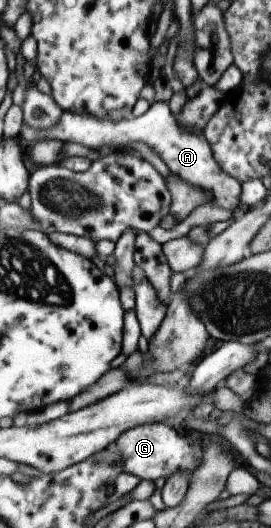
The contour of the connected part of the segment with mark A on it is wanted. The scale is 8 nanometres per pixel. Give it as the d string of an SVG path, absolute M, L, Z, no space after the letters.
M155 101L149 105L149 108L141 115L132 117L131 119L123 120L99 120L93 116L77 116L71 112L62 111L59 116L59 122L51 128L45 130L35 130L22 124L20 126L17 139L27 140L27 142L37 142L43 139L55 139L62 142L73 142L83 145L90 149L99 149L103 146L109 146L117 149L127 149L127 144L135 144L141 142L145 146L149 146L157 152L159 158L162 159L163 164L167 166L170 172L177 178L181 178L183 182L187 182L193 188L203 188L209 194L209 202L213 206L225 208L233 212L237 207L240 207L239 194L240 182L235 178L227 176L217 166L217 162L213 160L209 144L205 137L201 135L183 132L175 118L172 115L173 107L165 101Z

